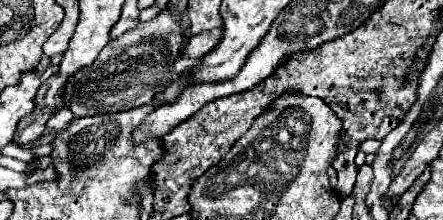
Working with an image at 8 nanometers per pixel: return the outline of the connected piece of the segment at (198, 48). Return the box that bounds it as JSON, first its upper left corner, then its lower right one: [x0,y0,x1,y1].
[181,29,221,59]

